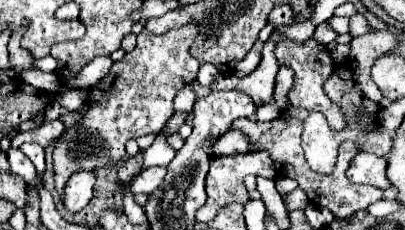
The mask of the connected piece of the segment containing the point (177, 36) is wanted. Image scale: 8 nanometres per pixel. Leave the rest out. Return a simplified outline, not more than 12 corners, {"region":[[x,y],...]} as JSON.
{"region":[[184,24],[138,44],[90,88],[54,150],[56,190],[74,170],[158,134],[198,74]]}

